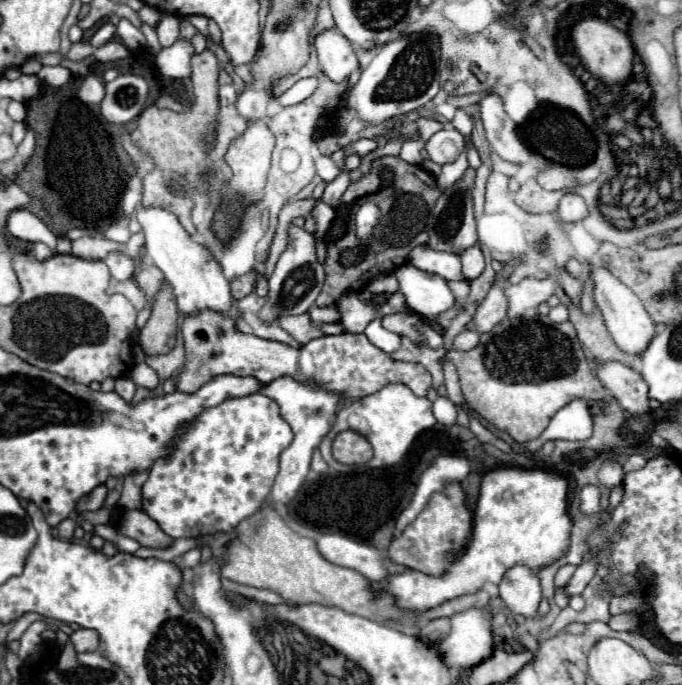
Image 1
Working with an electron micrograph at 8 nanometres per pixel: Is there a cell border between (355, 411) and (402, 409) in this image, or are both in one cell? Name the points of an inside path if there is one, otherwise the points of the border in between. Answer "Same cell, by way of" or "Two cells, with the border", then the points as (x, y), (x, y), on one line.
Same cell, by way of (371, 417)

